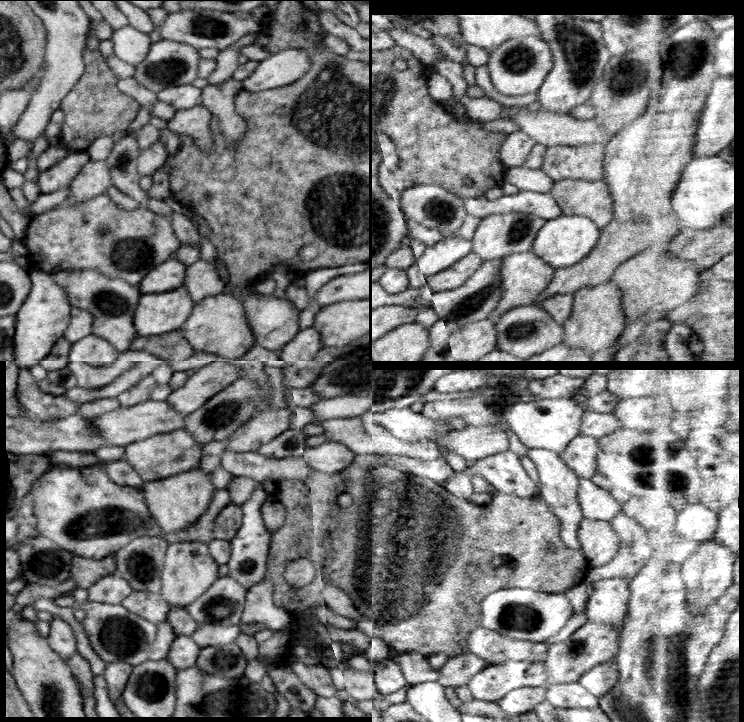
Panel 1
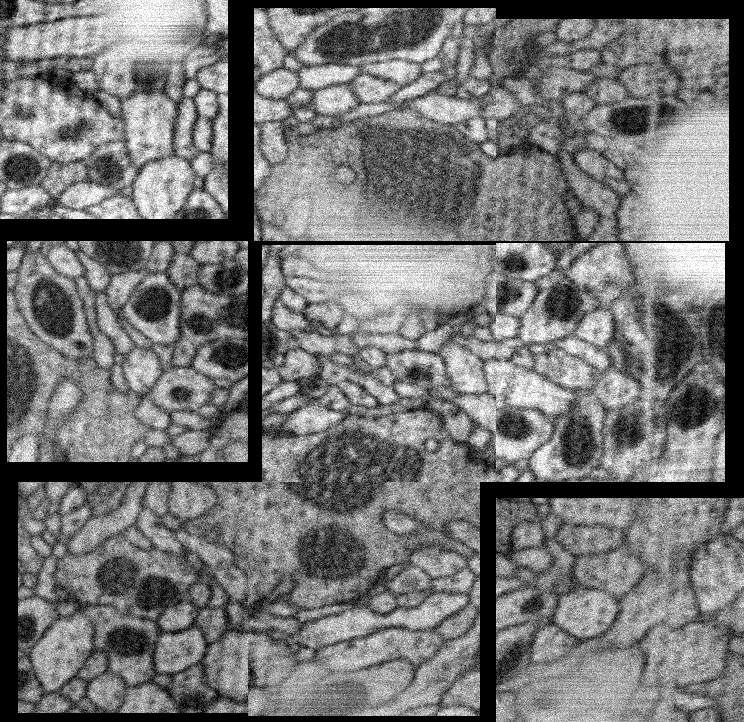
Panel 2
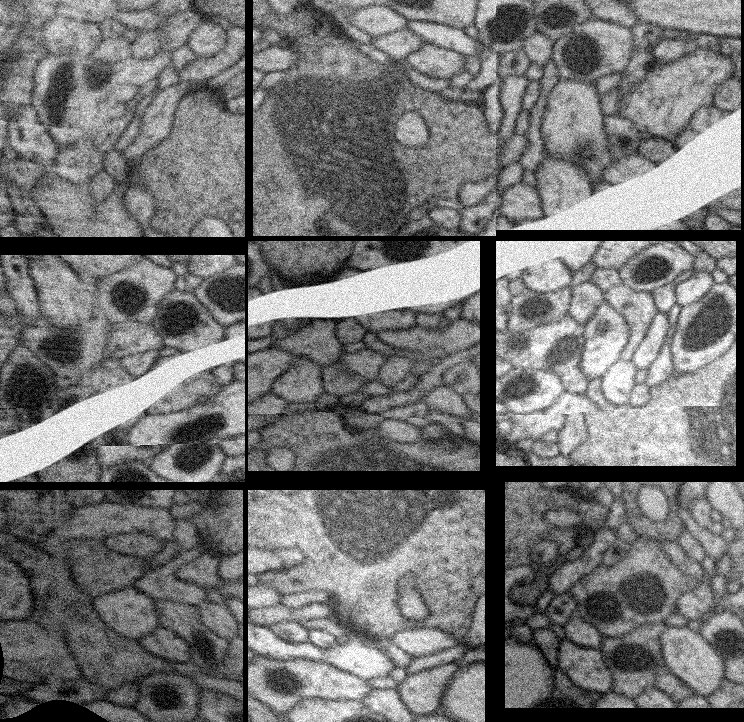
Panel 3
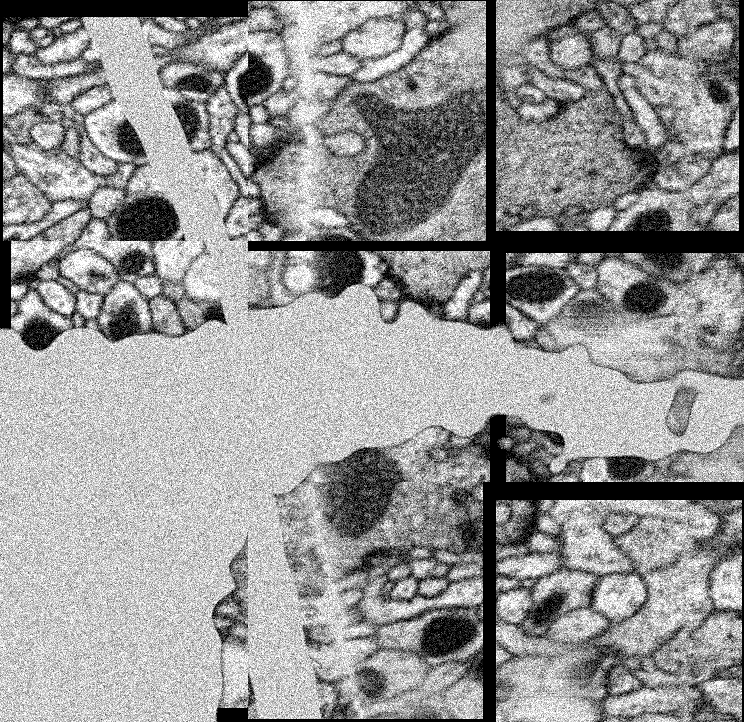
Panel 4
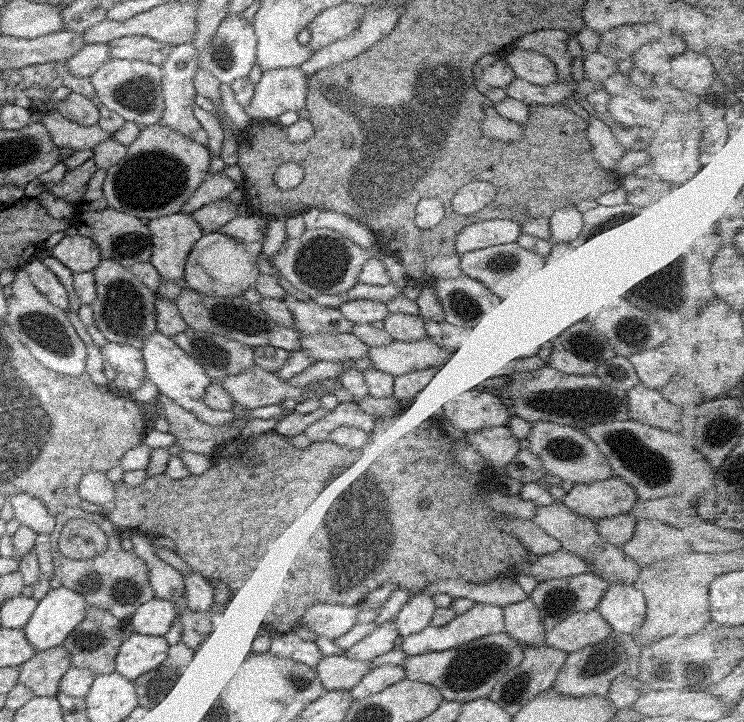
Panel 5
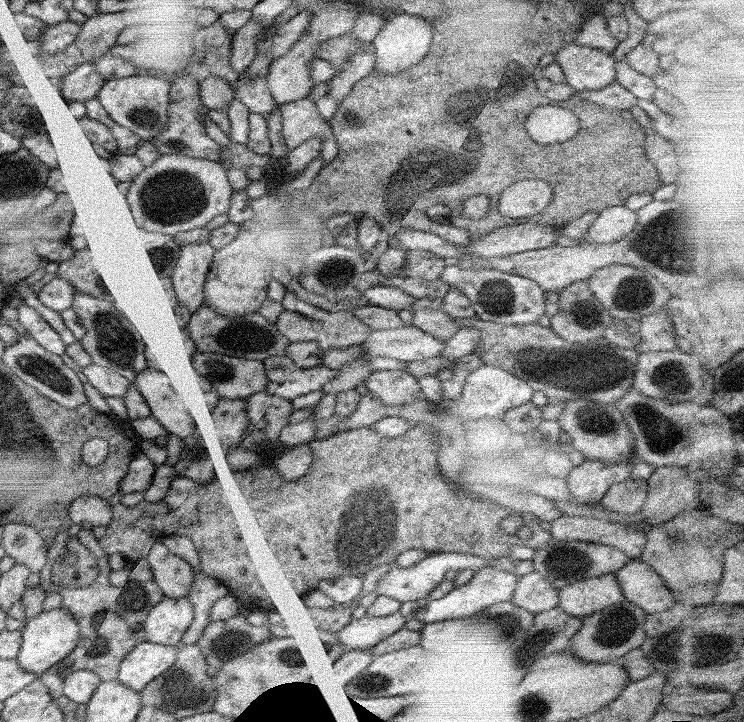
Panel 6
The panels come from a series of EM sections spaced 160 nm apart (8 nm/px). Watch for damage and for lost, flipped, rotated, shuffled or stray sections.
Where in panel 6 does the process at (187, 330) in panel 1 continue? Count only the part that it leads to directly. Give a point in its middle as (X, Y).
(248, 686)

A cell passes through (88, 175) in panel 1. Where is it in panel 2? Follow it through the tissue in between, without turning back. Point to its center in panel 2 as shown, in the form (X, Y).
(98, 530)

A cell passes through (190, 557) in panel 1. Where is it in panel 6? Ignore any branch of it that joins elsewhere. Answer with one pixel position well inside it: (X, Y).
(189, 277)

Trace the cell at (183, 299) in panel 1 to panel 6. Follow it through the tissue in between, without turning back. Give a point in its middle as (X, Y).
(149, 660)

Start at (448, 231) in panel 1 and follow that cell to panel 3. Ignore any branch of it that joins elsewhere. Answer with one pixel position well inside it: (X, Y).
(252, 597)

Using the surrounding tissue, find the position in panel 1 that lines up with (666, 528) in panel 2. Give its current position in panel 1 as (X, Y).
(653, 152)

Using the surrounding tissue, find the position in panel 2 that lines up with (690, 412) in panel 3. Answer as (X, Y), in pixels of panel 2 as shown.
(38, 395)

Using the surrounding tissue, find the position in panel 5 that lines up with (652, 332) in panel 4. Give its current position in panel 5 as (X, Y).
(648, 357)

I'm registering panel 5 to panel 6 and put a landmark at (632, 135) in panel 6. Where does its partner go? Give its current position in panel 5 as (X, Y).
(585, 144)

